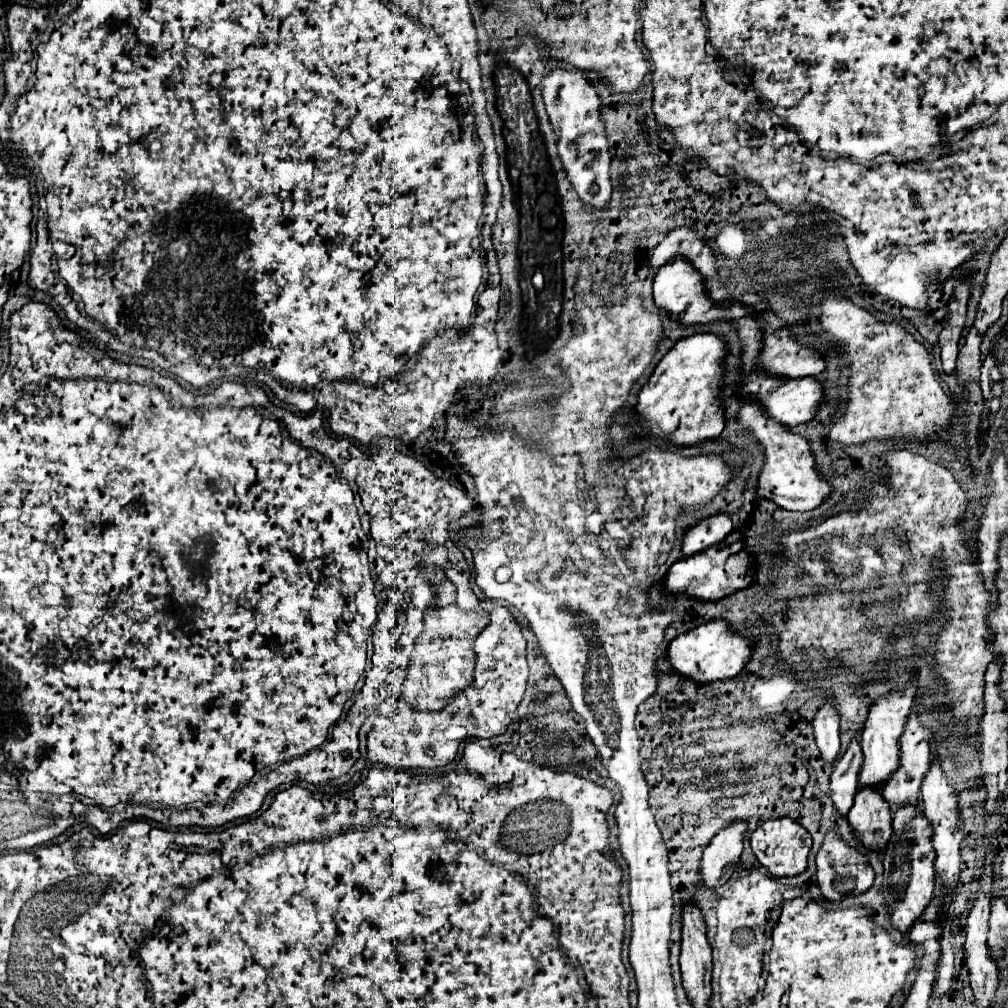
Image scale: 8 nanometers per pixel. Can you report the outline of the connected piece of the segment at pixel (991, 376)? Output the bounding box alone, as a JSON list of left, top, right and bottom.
[981,353,1003,403]

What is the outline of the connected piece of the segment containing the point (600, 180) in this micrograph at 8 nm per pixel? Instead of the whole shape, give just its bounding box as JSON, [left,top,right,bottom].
[543,71,611,211]

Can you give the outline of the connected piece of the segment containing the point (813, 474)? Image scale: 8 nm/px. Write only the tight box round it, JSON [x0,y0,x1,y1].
[737,403,831,511]

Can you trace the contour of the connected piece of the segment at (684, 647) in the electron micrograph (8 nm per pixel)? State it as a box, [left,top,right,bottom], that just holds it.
[667,621,751,685]

